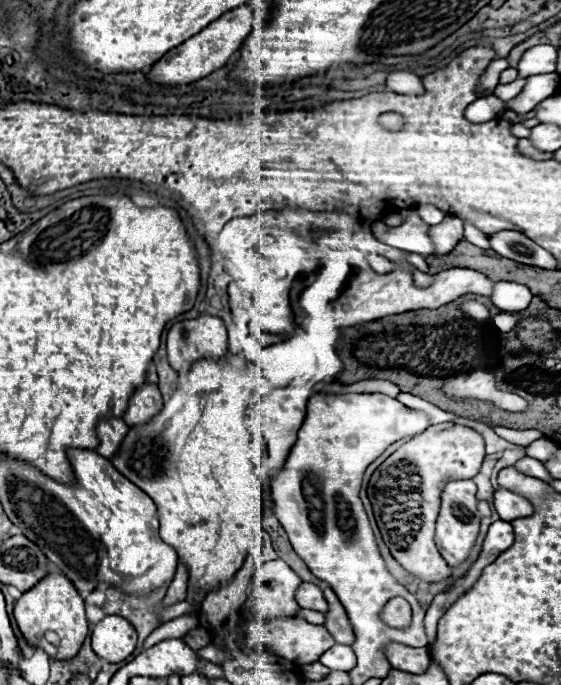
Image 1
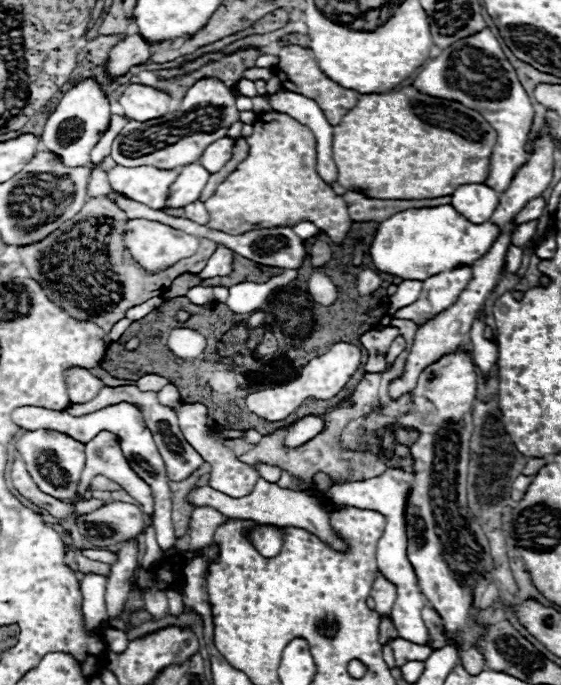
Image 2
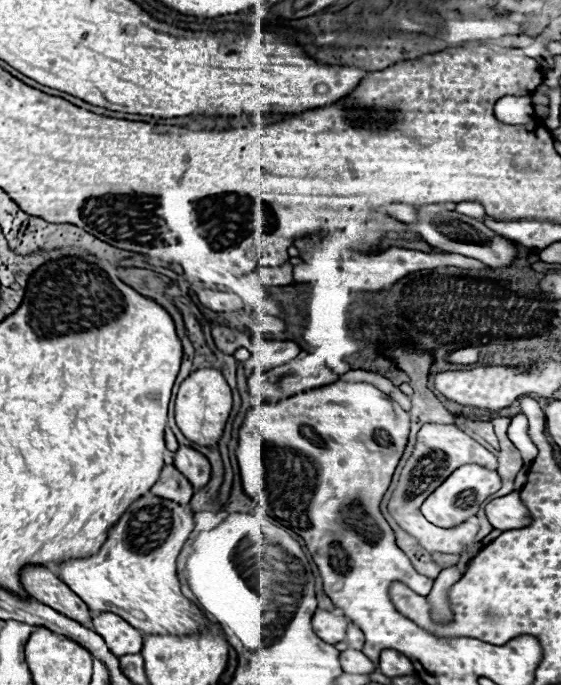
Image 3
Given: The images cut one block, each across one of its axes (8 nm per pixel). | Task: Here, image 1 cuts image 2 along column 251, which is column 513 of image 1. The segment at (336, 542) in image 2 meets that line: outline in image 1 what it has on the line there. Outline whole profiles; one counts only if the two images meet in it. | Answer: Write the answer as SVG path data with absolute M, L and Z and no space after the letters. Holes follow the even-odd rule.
M504 488L496 490L494 508L500 514L500 518L508 520L508 522L512 522L516 518L526 518L526 516L530 516L534 512L532 504L526 498L518 496L518 494L510 492L510 490L504 490Z

